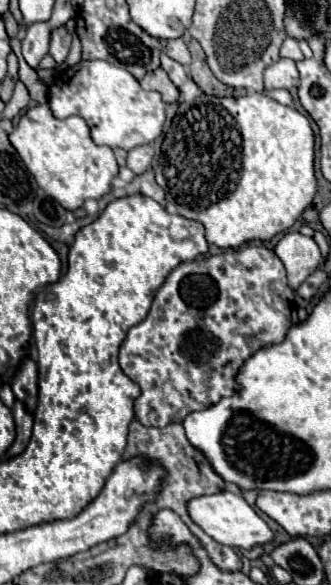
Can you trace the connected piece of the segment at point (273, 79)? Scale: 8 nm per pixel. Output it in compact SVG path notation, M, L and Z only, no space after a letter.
M280 59L264 71L264 89L292 89L298 85L298 69L292 59Z

